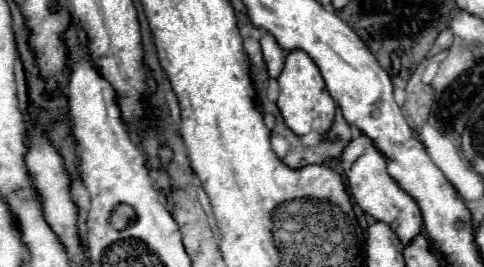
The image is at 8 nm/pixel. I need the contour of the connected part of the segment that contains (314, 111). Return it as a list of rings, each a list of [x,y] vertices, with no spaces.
[[[294,50],[286,54],[286,64],[282,74],[278,76],[278,84],[280,84],[280,96],[278,96],[278,108],[286,120],[286,126],[298,134],[304,136],[312,130],[316,130],[318,134],[328,132],[332,120],[334,120],[334,112],[336,112],[336,102],[332,100],[332,96],[326,90],[324,78],[318,70],[318,66],[310,60],[310,56],[306,56],[306,52],[302,50]]]

